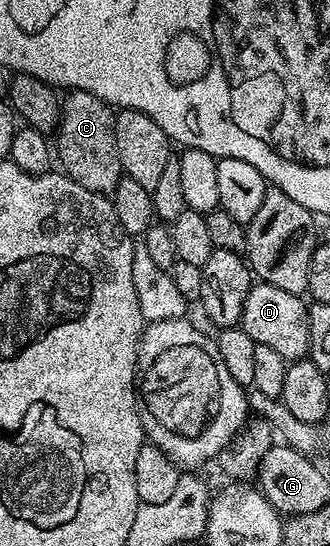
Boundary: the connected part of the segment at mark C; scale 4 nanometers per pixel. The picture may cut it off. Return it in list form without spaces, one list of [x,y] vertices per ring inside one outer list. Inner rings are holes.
[[[74,89],[66,92],[61,103],[61,124],[55,130],[55,157],[65,176],[79,183],[79,187],[112,194],[123,176],[115,139],[114,106],[87,91]]]

